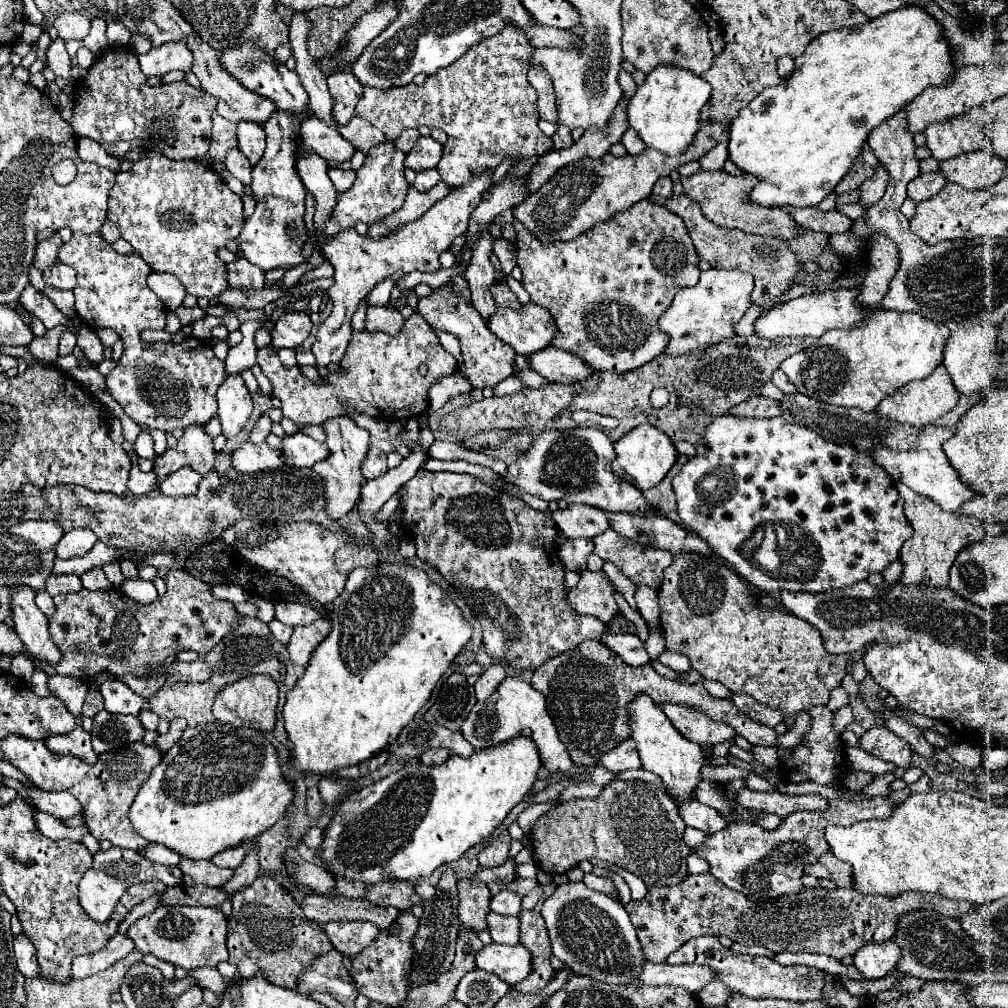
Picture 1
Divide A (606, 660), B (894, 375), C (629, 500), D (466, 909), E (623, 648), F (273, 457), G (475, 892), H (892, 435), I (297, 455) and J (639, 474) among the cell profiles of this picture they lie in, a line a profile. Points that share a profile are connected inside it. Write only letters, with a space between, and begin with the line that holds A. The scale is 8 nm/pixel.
A
B
C
D G
E
F
H
I
J

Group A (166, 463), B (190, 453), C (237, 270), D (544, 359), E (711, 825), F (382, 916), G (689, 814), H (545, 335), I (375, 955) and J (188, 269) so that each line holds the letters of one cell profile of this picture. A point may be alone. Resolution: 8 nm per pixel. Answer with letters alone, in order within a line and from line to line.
A B
C
D
E G
F
H
I
J

